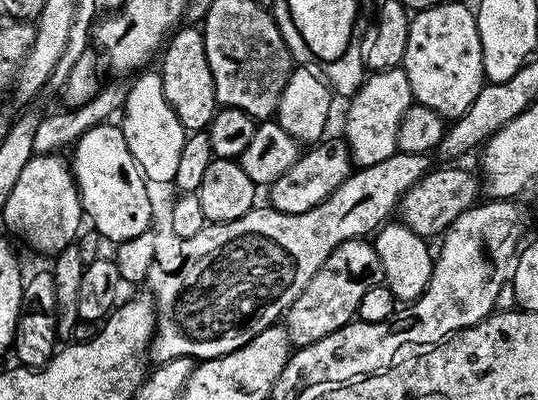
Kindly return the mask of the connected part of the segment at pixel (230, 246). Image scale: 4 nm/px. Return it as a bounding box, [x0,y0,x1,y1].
[146,152,430,363]

